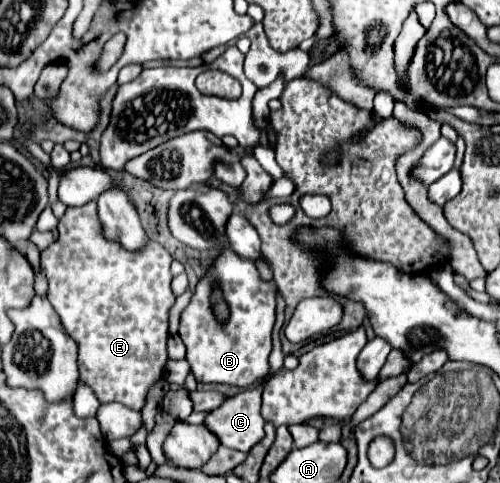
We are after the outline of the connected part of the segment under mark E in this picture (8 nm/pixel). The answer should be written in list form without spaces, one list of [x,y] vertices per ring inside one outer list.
[[[97,203],[83,207],[69,207],[59,221],[59,239],[41,253],[43,271],[47,273],[49,291],[47,299],[59,313],[65,331],[79,347],[79,373],[81,381],[93,387],[101,403],[117,401],[135,411],[145,405],[147,389],[157,383],[167,363],[167,337],[169,337],[169,309],[175,303],[171,291],[171,261],[173,257],[153,243],[145,253],[129,253],[113,241],[101,237],[101,225],[97,221]]]

